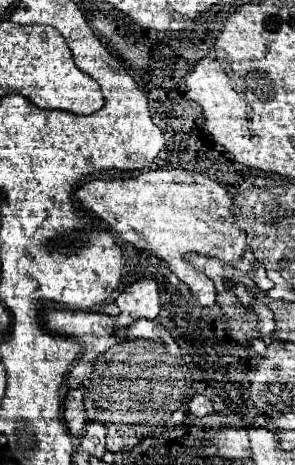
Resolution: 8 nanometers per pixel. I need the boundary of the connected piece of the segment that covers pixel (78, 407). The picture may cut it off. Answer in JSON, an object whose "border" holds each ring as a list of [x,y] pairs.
{"border":[[[71,390],[67,396],[69,396],[69,398],[65,398],[65,420],[67,420],[67,426],[69,426],[71,434],[83,436],[85,434],[87,416],[85,416],[85,406],[83,406],[81,390]]]}

